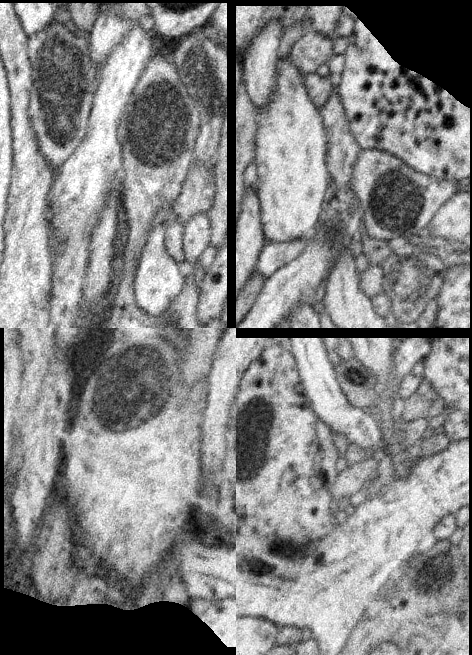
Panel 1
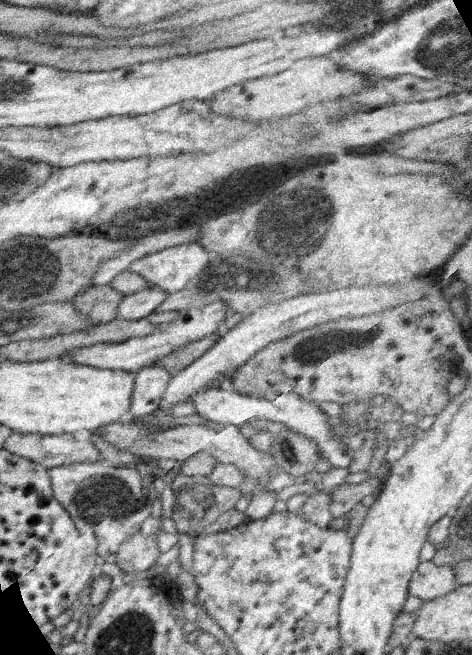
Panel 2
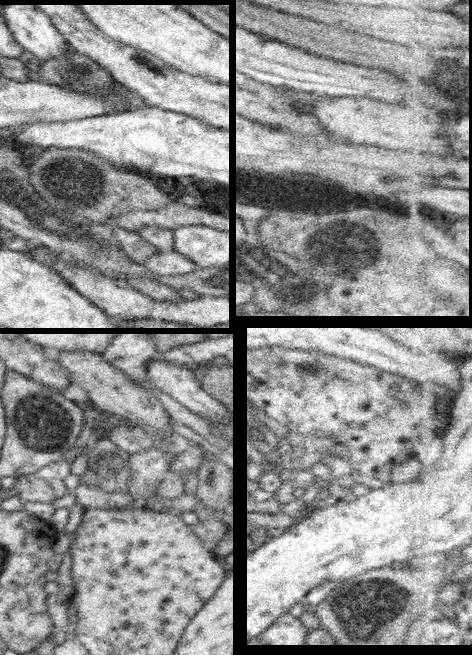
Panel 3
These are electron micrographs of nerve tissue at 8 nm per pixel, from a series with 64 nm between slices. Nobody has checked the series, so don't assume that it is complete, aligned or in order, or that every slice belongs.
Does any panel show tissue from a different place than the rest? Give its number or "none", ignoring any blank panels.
none

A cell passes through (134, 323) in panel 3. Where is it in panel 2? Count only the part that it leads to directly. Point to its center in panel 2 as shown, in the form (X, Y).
(174, 361)

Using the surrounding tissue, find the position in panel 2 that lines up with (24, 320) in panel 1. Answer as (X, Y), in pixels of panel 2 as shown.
(211, 131)

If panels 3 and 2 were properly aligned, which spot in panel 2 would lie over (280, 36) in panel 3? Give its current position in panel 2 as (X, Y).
(139, 64)

